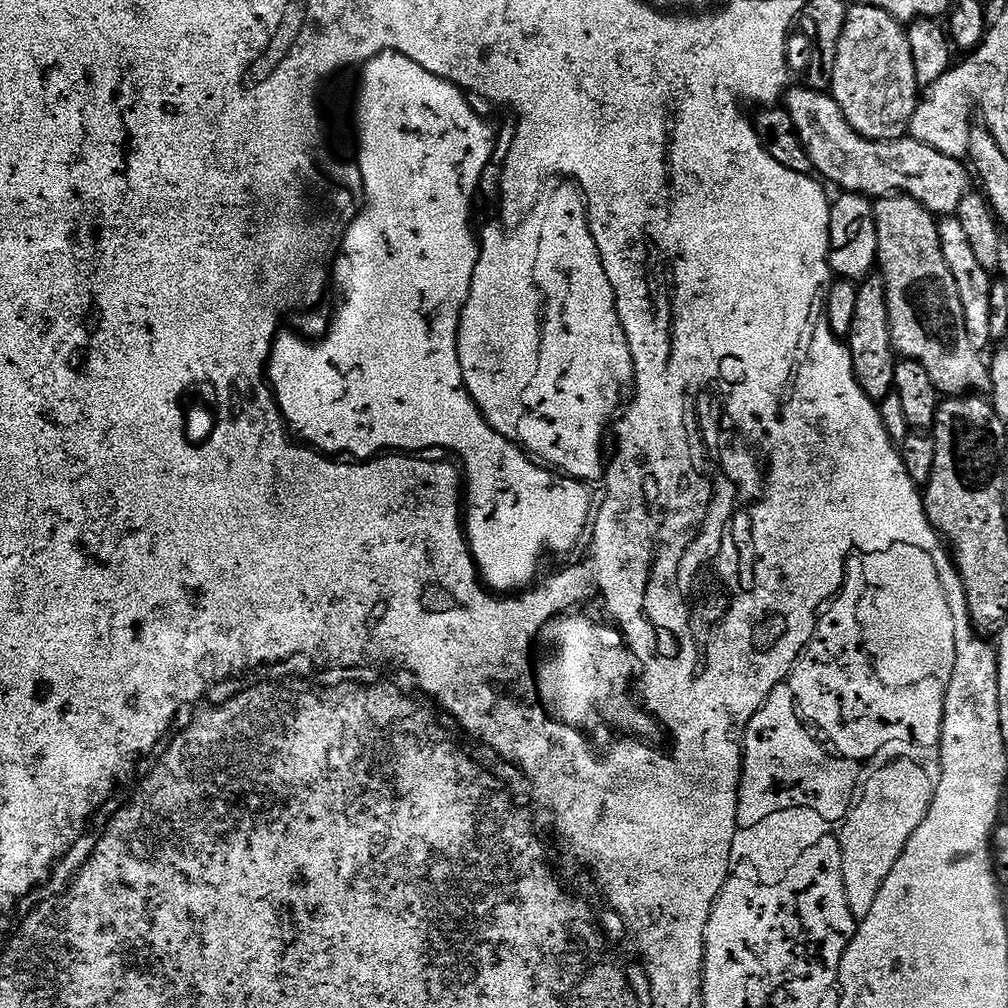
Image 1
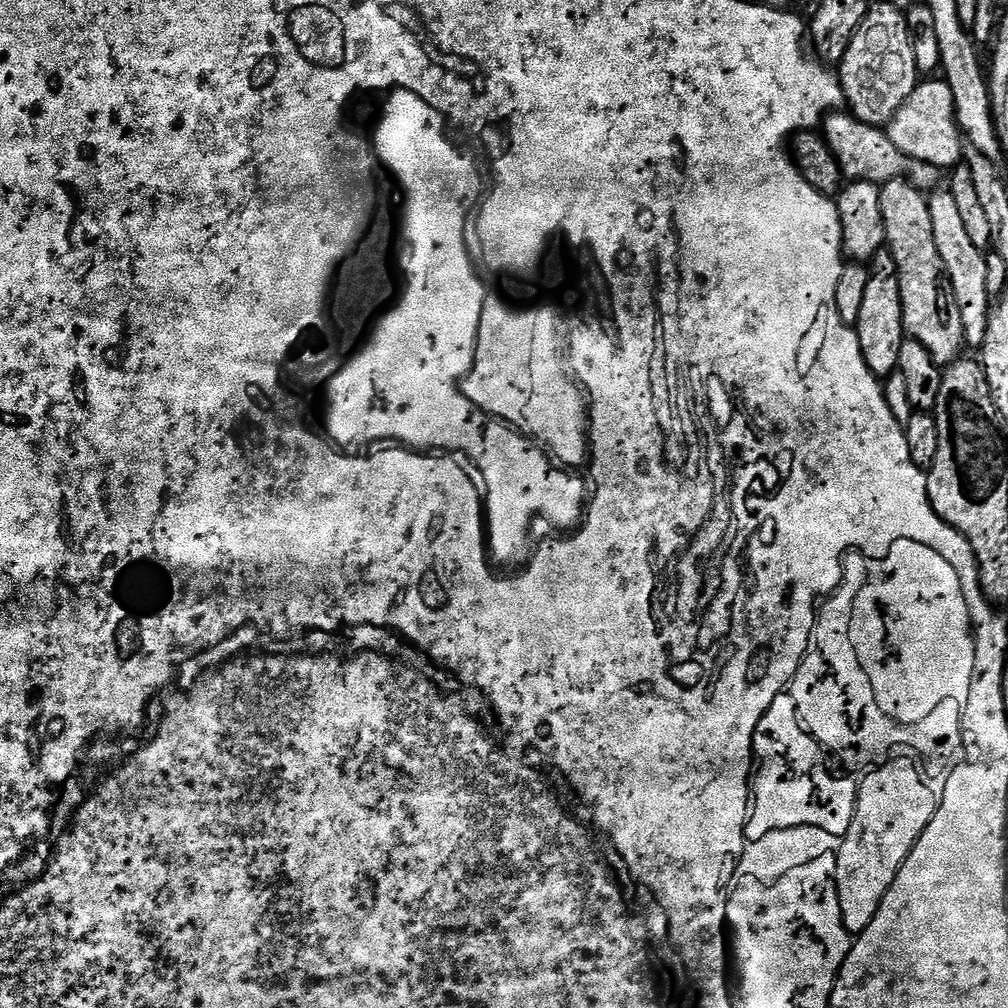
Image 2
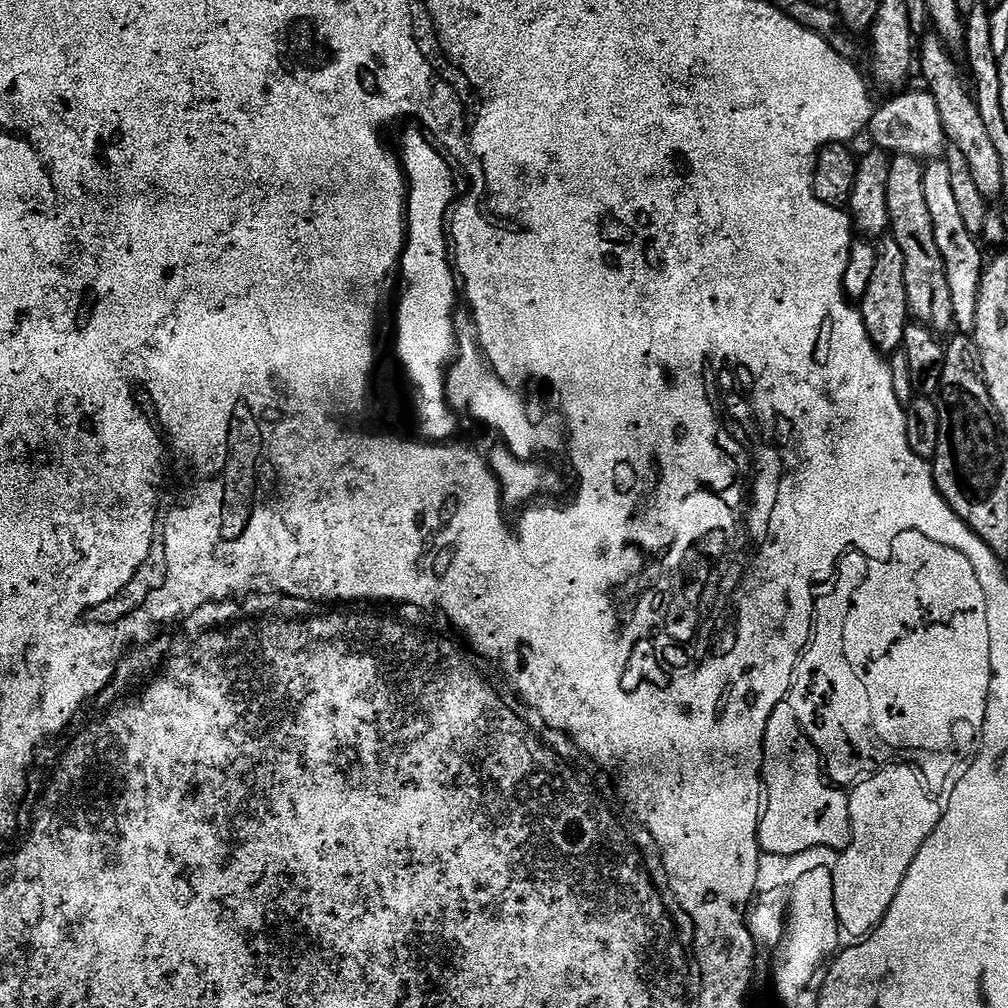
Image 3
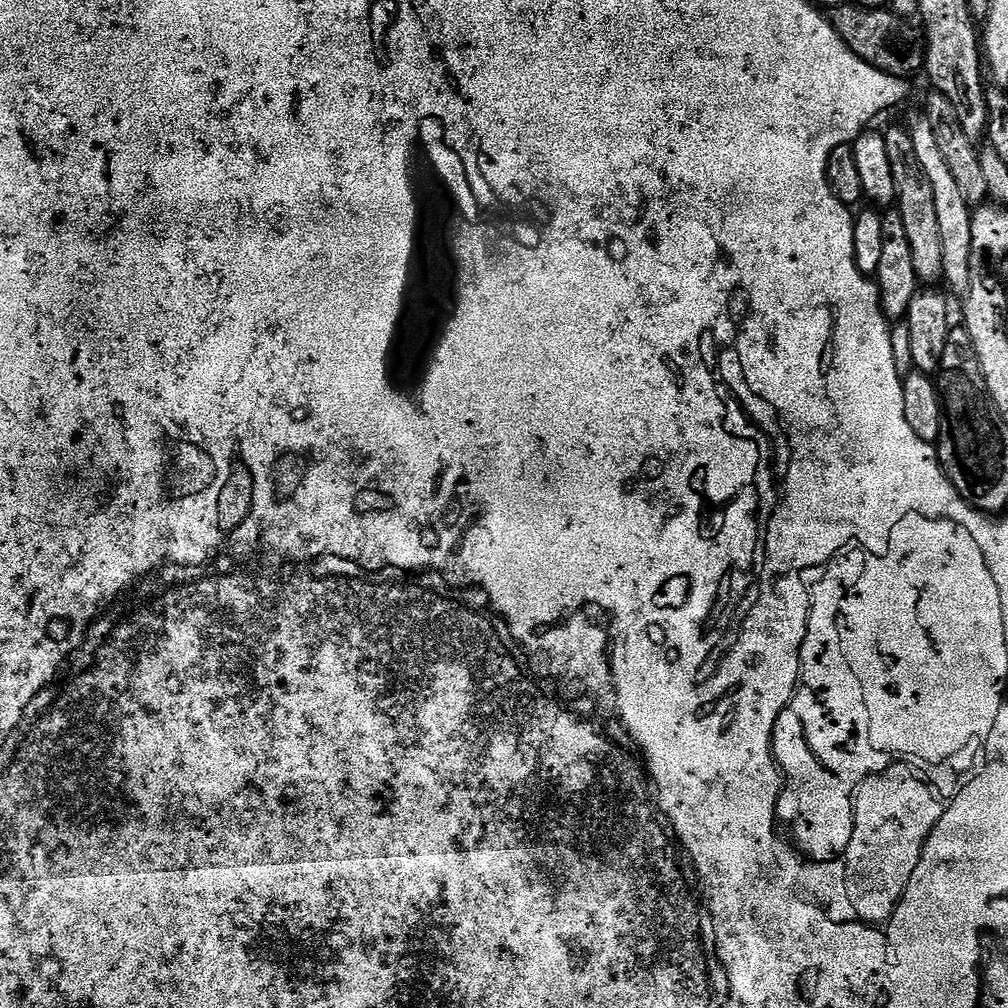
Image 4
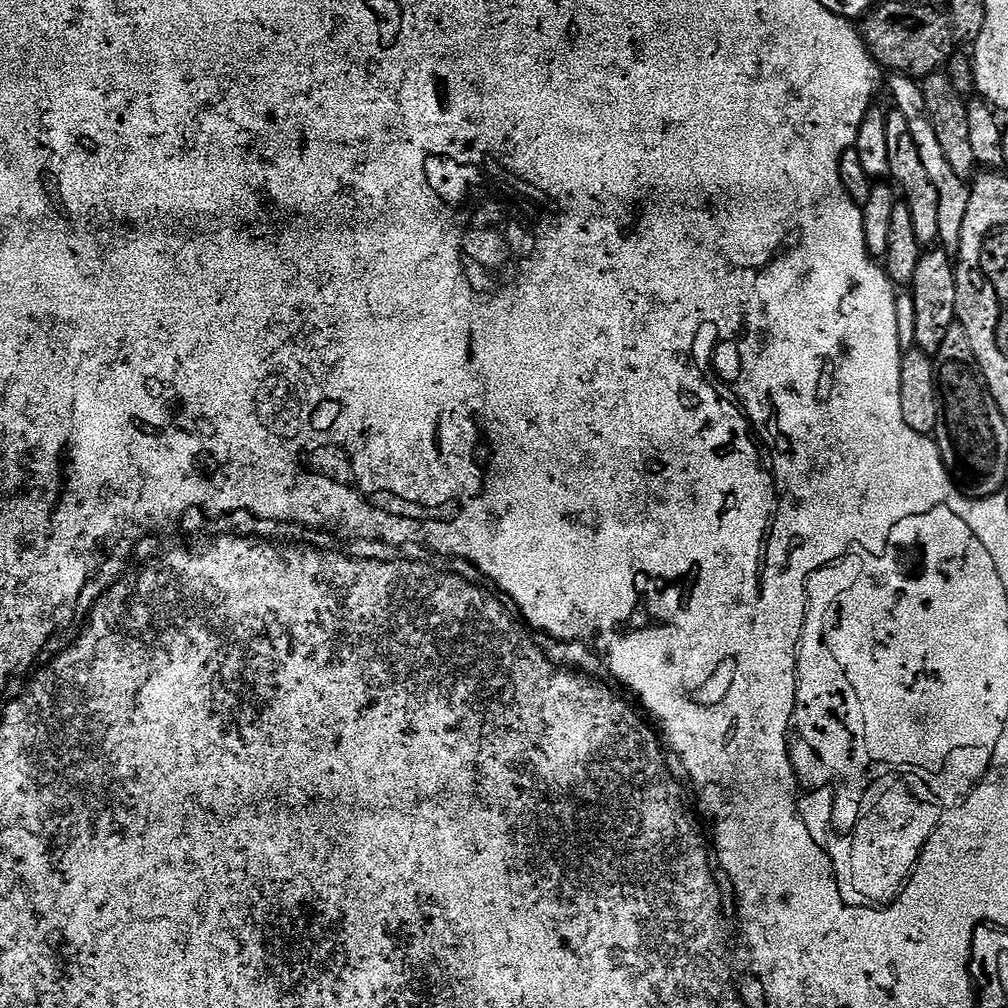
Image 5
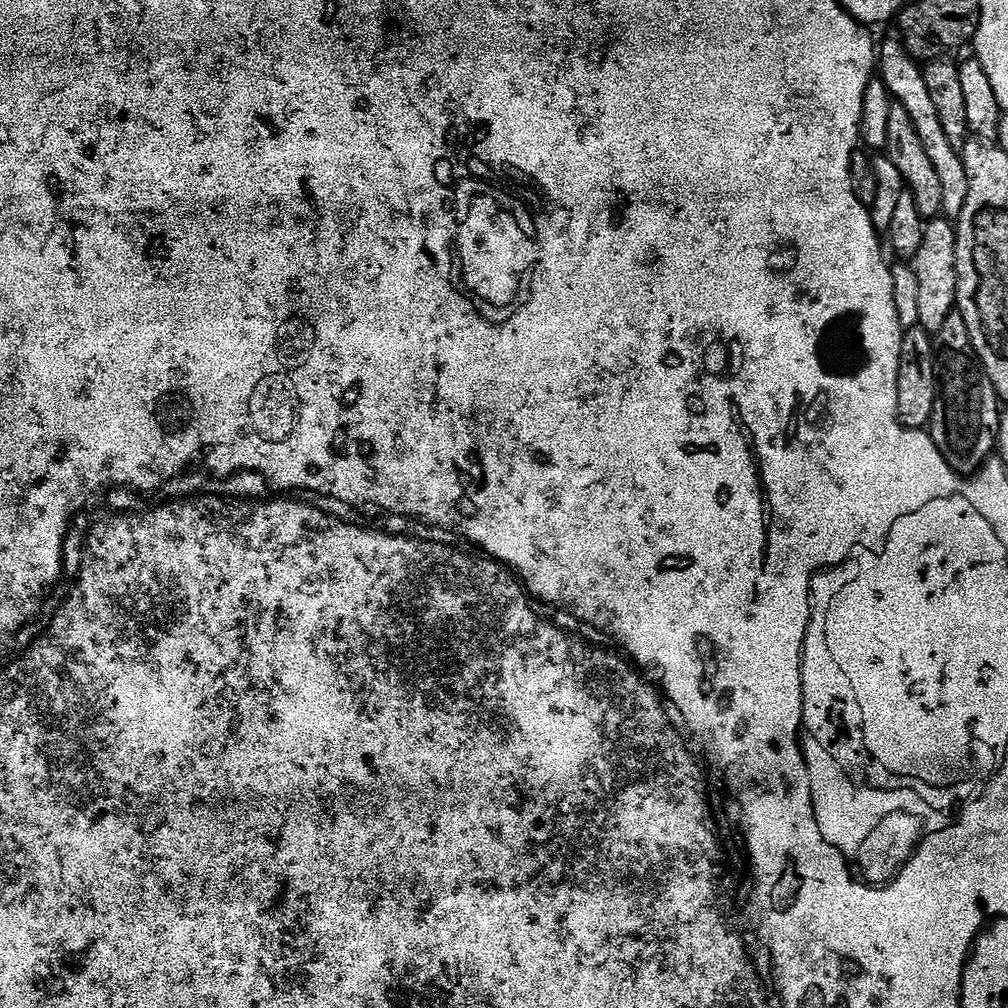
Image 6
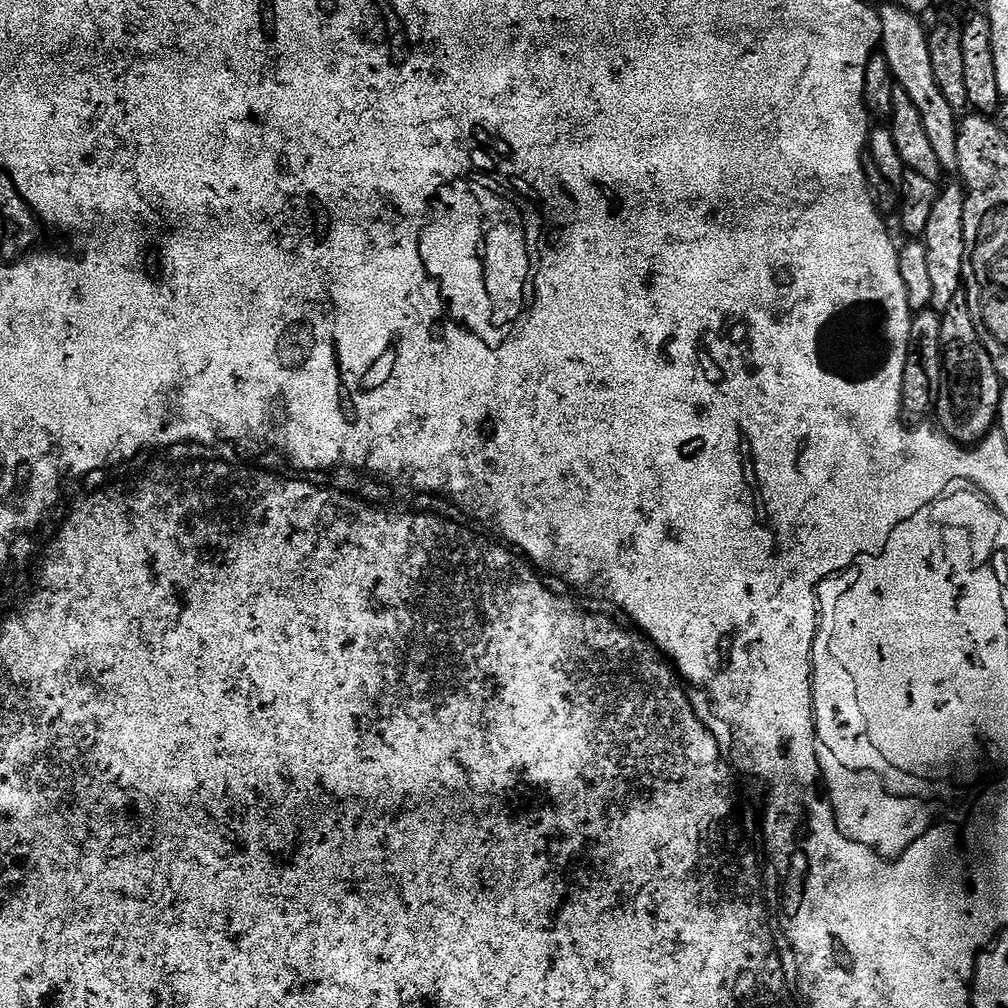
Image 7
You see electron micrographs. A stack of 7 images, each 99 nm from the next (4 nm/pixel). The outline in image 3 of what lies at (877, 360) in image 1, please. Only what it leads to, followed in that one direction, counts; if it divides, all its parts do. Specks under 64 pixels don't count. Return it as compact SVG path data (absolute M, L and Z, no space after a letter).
M891 234L879 237L875 245L874 271L870 278L870 286L866 286L866 294L858 301L858 307L874 346L881 354L891 354L903 345L906 326L910 322L904 277L904 255L902 246L898 246L898 242Z

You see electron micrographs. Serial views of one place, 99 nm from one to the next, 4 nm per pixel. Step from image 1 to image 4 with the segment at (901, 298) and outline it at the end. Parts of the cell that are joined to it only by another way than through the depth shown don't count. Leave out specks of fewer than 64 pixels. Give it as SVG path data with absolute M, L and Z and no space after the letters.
M907 127L887 129L884 132L886 155L890 157L890 166L894 170L896 187L895 207L902 214L906 225L906 238L910 238L910 254L914 254L914 270L917 281L937 280L943 277L942 238L938 234L938 210L934 207L934 186L918 162L918 153L914 151L912 133Z

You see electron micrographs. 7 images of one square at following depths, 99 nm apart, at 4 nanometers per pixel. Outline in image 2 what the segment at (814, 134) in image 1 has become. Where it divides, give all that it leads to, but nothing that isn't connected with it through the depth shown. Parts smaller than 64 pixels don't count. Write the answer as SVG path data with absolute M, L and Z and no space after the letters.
M833 110L822 121L822 135L830 146L838 166L844 171L849 181L868 180L871 184L885 185L890 180L907 178L915 188L928 194L939 189L941 169L933 164L911 160L904 156L894 142L890 142L887 131L883 127L864 124L855 116L844 110Z

